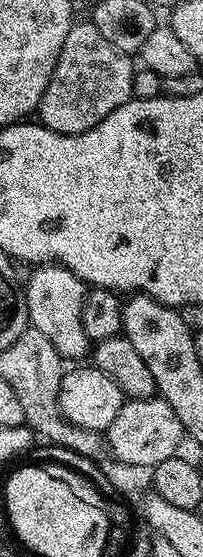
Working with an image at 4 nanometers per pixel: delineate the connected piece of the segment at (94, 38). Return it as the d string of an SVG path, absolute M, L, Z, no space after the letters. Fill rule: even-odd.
M84 19L81 25L80 22L73 24L70 35L66 35L66 43L62 43L58 63L54 63L54 75L50 75L50 83L40 100L39 124L62 135L78 135L102 123L110 111L133 100L136 69L132 61L129 54L110 47L110 43L102 39L102 31L98 31L91 20Z

